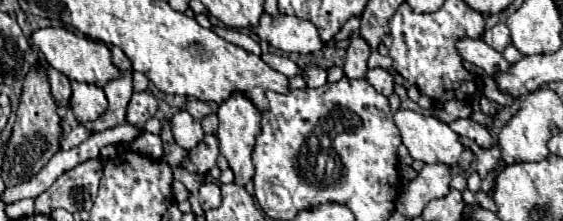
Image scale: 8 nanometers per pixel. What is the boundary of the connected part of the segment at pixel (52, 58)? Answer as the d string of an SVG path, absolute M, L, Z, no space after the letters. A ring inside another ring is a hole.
M63 27L39 29L33 33L31 39L33 39L33 45L45 55L47 63L53 69L61 71L63 75L67 75L71 81L85 81L85 83L93 83L97 87L105 87L109 81L113 81L115 77L121 75L121 71L111 61L109 47L101 41L93 41L83 35L75 35L73 31L67 31Z

